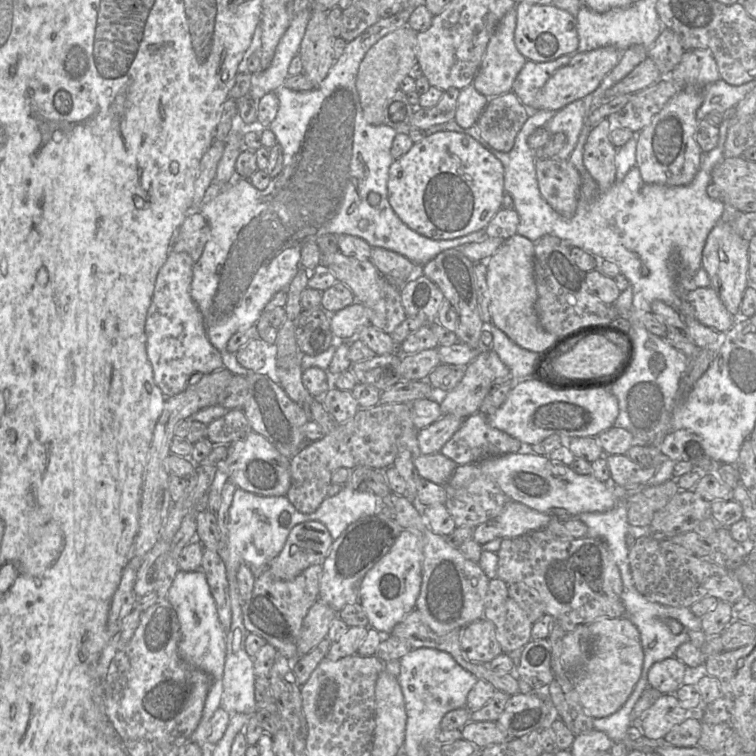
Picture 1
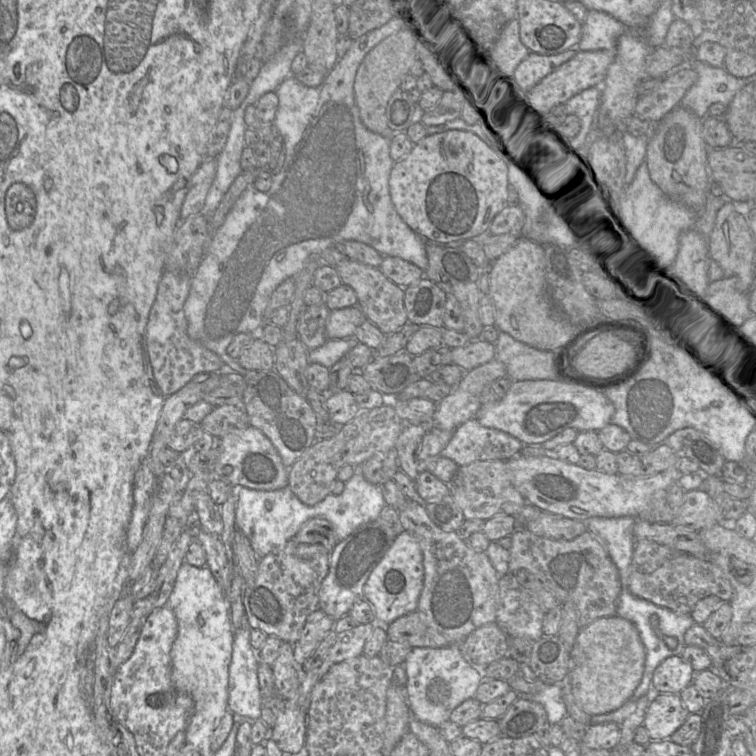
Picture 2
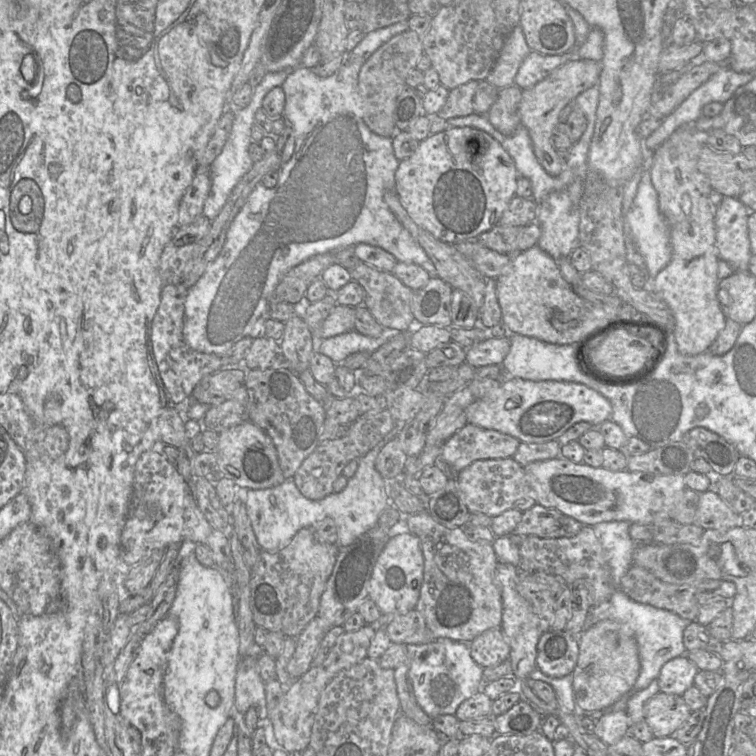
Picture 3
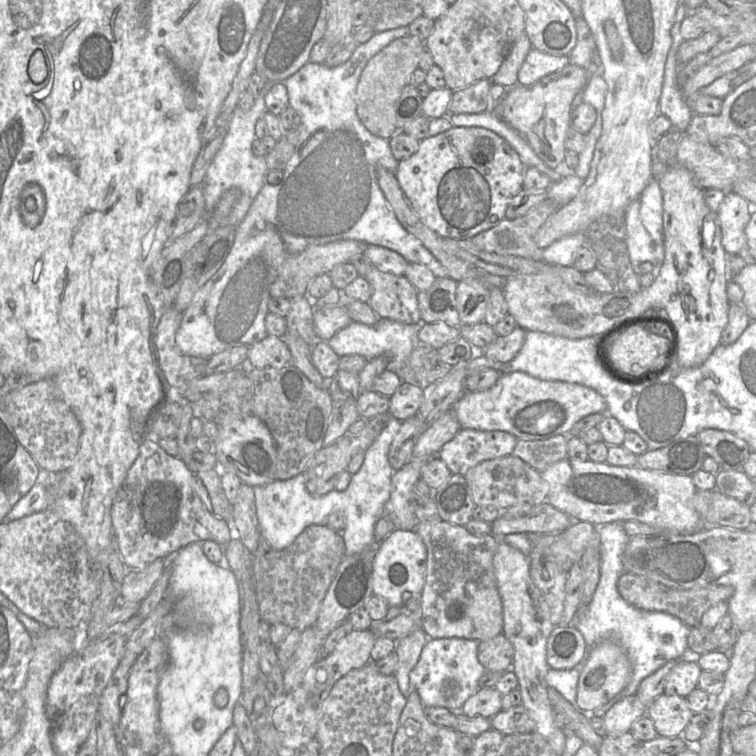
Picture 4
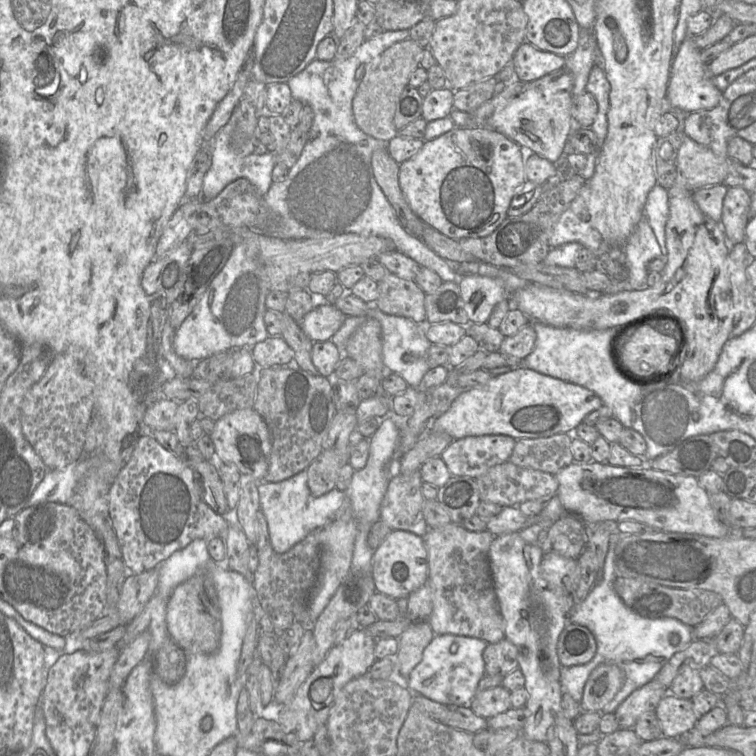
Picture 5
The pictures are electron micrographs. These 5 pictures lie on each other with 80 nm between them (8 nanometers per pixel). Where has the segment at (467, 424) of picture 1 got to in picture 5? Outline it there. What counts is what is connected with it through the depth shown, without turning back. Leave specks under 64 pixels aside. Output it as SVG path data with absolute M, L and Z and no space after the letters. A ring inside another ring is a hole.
M501 434L467 436L453 440L440 457L452 476L468 476L476 479L485 474L491 467L508 461L515 443L516 440L513 437Z

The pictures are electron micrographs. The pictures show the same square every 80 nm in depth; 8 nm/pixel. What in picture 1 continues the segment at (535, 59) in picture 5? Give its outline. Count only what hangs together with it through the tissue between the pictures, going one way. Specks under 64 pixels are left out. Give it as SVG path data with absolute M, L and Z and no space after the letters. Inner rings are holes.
M563 55L549 62L527 60L517 75L512 91L530 111L538 92L547 80L561 67L569 63L572 55Z

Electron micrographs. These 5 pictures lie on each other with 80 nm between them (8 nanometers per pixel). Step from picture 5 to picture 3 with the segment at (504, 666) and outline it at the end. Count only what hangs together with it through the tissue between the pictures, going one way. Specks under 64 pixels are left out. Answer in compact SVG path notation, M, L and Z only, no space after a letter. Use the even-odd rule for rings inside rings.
M500 627L482 632L468 644L473 660L483 668L509 659L510 644Z

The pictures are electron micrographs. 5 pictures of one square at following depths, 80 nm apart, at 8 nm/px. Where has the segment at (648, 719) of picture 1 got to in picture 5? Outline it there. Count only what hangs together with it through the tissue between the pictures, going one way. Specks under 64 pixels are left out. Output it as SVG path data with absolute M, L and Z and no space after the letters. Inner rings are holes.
M670 692L660 700L655 713L662 735L670 738L681 738L692 731L699 718L690 699L679 698Z

